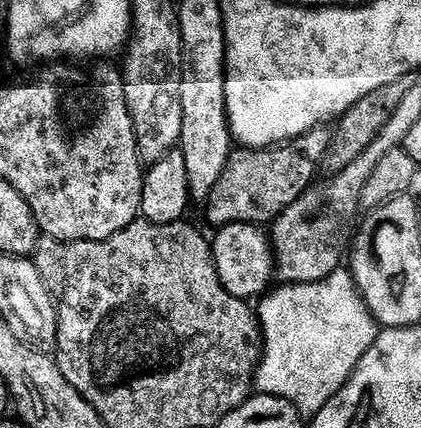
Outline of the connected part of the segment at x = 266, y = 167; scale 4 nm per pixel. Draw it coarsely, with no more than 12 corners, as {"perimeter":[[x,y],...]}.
{"perimeter":[[333,134],[234,149],[213,228],[276,222],[314,185]]}

